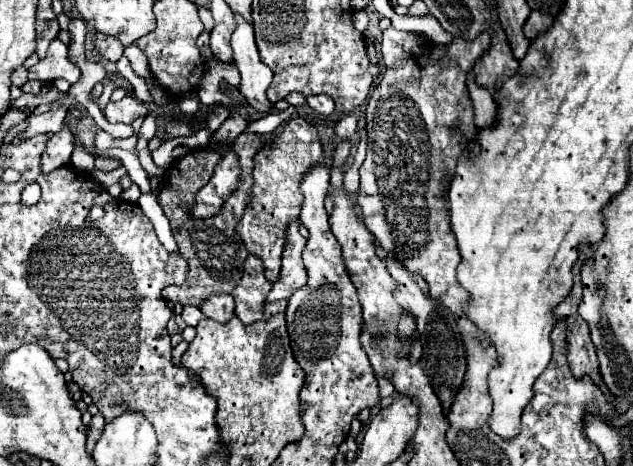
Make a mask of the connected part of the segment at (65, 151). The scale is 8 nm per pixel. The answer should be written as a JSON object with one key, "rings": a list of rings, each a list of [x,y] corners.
{"rings":[[[67,127],[49,139],[49,143],[41,155],[41,171],[45,175],[51,173],[53,169],[61,167],[65,161],[69,161],[71,153],[73,153],[73,141],[75,141],[75,137]]]}

